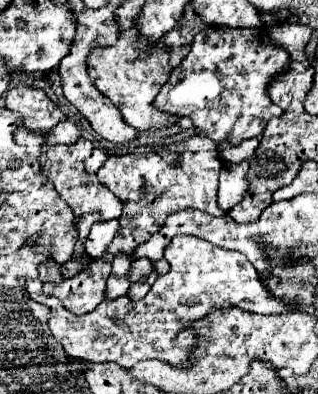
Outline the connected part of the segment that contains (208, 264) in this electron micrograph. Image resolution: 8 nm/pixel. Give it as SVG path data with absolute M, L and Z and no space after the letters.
M173 237L173 241L165 249L165 259L169 263L169 273L159 277L151 291L141 301L133 301L129 297L119 297L117 301L101 301L101 305L85 315L75 315L63 306L59 299L44 295L42 292L43 283L37 279L30 279L26 282L26 290L29 296L38 303L49 307L49 329L53 337L65 347L69 357L89 361L89 363L117 363L123 369L133 367L139 361L145 359L159 359L173 367L189 367L191 353L197 345L197 333L191 327L191 323L207 317L215 309L227 309L227 307L239 307L249 313L259 315L273 315L273 313L291 313L295 309L289 309L289 305L281 305L281 301L273 301L269 293L265 293L265 287L257 279L255 267L243 253L221 249L217 245L209 245L207 241L201 241L197 237Z

